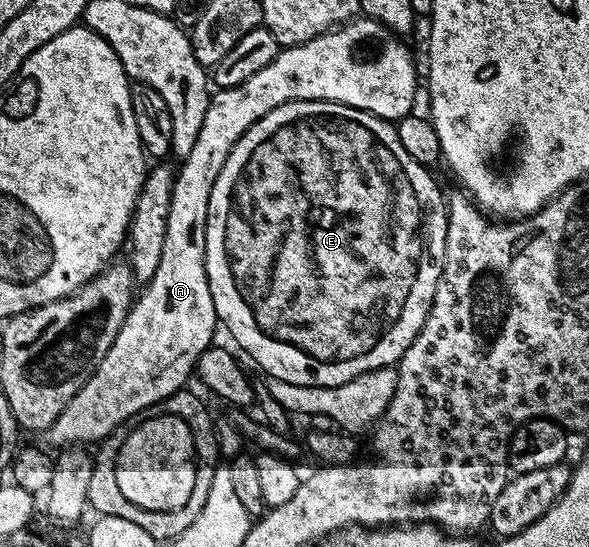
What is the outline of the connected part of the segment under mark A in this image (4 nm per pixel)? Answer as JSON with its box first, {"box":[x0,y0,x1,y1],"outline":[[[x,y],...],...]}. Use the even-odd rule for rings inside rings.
{"box":[48,18,418,446],"outline":[[[358,18],[353,22],[347,22],[341,26],[335,27],[333,30],[323,32],[320,36],[314,36],[308,42],[297,44],[291,48],[282,48],[279,51],[277,58],[268,66],[264,66],[264,70],[260,70],[256,74],[252,74],[252,78],[248,78],[248,82],[244,82],[235,88],[223,88],[215,91],[210,98],[208,106],[208,114],[204,114],[204,126],[200,126],[200,134],[196,137],[196,146],[192,146],[192,154],[188,154],[181,161],[180,167],[177,169],[174,185],[172,186],[172,206],[168,206],[168,230],[164,234],[164,251],[160,253],[160,266],[156,266],[156,274],[152,274],[152,278],[141,289],[137,298],[130,305],[130,313],[127,314],[126,320],[120,326],[120,330],[116,334],[116,338],[112,342],[112,346],[108,350],[108,354],[104,354],[104,358],[99,362],[98,369],[86,380],[86,385],[80,389],[68,402],[68,406],[58,415],[56,422],[48,430],[48,436],[54,444],[62,444],[58,446],[90,446],[95,442],[101,442],[115,431],[114,427],[117,424],[122,424],[125,420],[133,418],[137,412],[142,412],[145,408],[161,405],[163,400],[168,399],[173,392],[179,391],[183,387],[182,384],[189,378],[190,372],[195,371],[200,354],[204,354],[204,350],[211,347],[215,343],[214,327],[219,327],[220,321],[216,314],[216,306],[212,302],[212,294],[210,293],[210,283],[208,282],[208,274],[206,273],[206,223],[208,222],[208,198],[212,198],[212,186],[216,182],[216,178],[220,174],[220,170],[224,166],[224,162],[228,158],[228,154],[236,146],[239,138],[245,134],[260,118],[264,118],[264,114],[268,114],[272,110],[276,110],[285,104],[291,104],[297,100],[327,100],[328,102],[336,102],[337,104],[347,104],[356,110],[364,110],[371,112],[373,116],[378,116],[382,120],[397,122],[403,120],[404,117],[411,115],[415,111],[414,95],[418,92],[418,72],[414,69],[414,60],[410,57],[410,52],[406,49],[406,44],[401,35],[395,34],[382,25],[379,20],[371,20],[369,18]]]}

